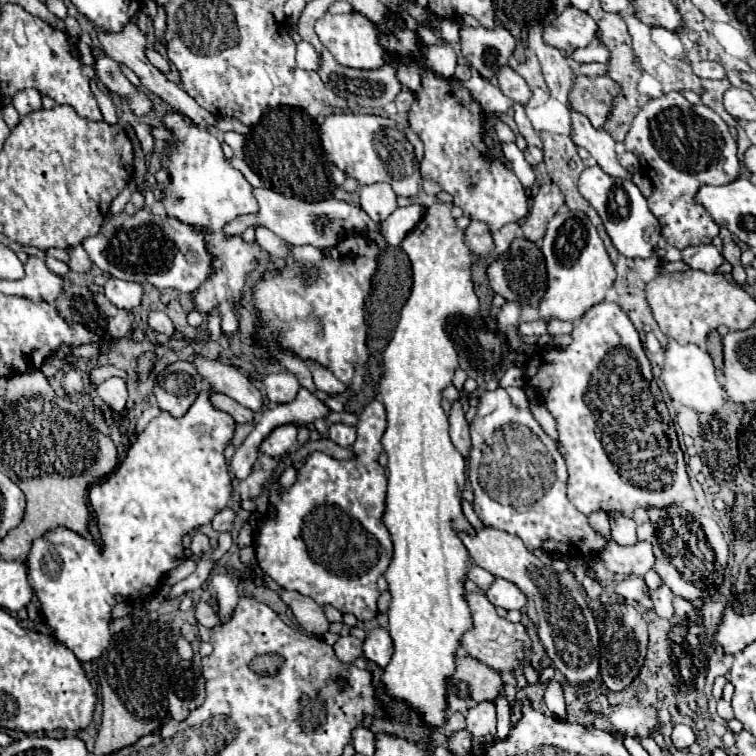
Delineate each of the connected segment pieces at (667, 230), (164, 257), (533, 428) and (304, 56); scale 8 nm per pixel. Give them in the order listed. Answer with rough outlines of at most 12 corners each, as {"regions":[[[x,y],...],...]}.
{"regions":[[[680,92],[648,100],[626,134],[648,206],[678,250],[720,226],[696,202],[740,176],[736,138]],[[146,210],[106,216],[82,248],[106,274],[192,294],[204,228]],[[504,388],[480,394],[474,512],[528,550],[600,552],[566,464]],[[308,42],[298,44],[302,70],[318,70],[320,56]]]}

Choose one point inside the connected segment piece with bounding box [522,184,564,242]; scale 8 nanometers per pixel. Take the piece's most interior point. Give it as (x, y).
(549, 198)

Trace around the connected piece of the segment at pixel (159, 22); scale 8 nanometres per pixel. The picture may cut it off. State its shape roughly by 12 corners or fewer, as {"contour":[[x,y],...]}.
{"contour":[[158,6],[154,18],[154,30],[157,37],[154,49],[160,47],[159,41],[166,30],[166,10]]}

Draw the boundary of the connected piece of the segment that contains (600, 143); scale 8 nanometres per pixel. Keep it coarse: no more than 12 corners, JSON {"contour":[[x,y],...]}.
{"contour":[[570,108],[572,140],[610,176],[626,176],[614,140]]}

